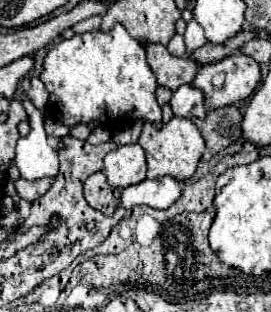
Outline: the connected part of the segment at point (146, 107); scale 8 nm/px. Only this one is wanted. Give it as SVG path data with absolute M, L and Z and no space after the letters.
M116 24L110 32L86 32L58 42L44 58L40 80L50 94L48 110L68 128L94 120L106 124L124 116L130 120L150 120L156 126L162 122L162 112L154 96L158 84L148 68L146 50L122 24Z

